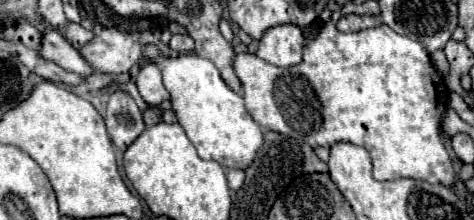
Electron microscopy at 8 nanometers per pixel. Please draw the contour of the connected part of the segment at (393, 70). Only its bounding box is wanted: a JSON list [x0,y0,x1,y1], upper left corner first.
[234,21,456,187]

